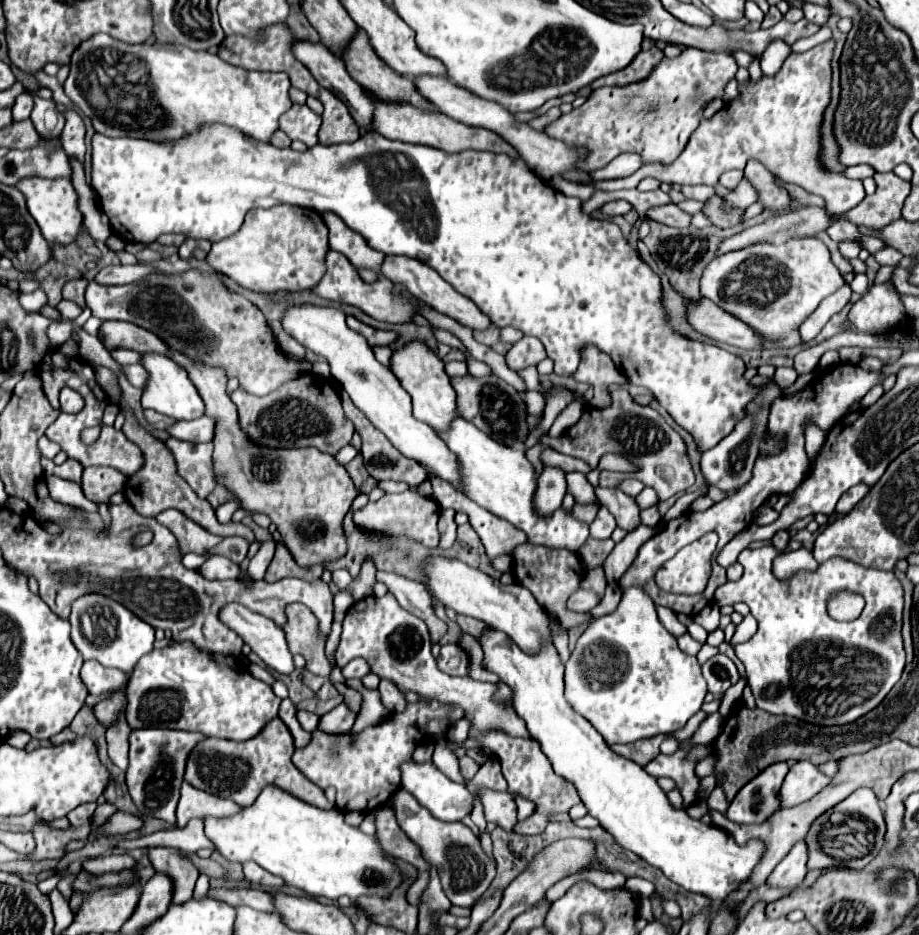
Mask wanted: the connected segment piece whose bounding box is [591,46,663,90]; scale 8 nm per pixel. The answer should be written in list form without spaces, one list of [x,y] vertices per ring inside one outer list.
[[[653,46],[649,50],[641,50],[633,62],[629,66],[625,66],[623,70],[619,72],[613,72],[613,74],[607,74],[607,76],[601,76],[597,78],[591,88],[599,88],[599,86],[621,86],[621,84],[629,84],[629,82],[639,82],[643,78],[649,76],[649,72],[653,70],[653,66],[657,64],[657,60],[663,58],[663,52]]]

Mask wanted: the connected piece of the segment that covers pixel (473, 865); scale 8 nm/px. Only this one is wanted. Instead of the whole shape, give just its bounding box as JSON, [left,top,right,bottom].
[395,788,497,908]

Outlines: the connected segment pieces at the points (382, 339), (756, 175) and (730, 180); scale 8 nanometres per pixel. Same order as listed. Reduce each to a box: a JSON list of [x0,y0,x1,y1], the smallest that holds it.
[[347,316,401,346],[745,160,789,208],[719,170,743,189]]

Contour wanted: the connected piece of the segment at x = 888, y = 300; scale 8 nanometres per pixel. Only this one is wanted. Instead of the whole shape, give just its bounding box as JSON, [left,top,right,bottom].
[849,282,903,334]

